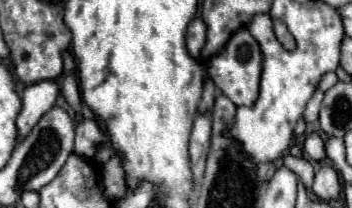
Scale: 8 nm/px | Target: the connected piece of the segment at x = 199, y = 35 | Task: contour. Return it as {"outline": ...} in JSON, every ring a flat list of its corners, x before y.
{"outline":[[197,17,191,21,191,25,187,29,187,49,195,59,201,55,205,39,207,39,207,25,203,23,201,17]]}

